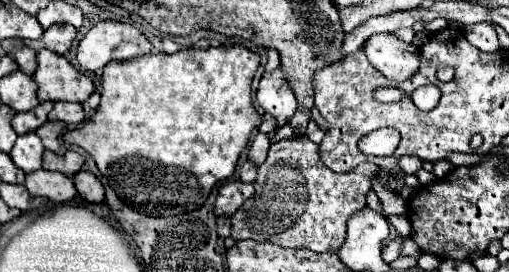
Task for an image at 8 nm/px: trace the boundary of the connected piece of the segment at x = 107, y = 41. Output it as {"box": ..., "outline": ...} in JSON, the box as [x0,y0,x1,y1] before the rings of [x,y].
{"box":[76,20,152,70],"outline":[[[102,20],[78,42],[76,58],[82,70],[102,70],[112,60],[132,60],[152,52],[148,38],[132,24]]]}

